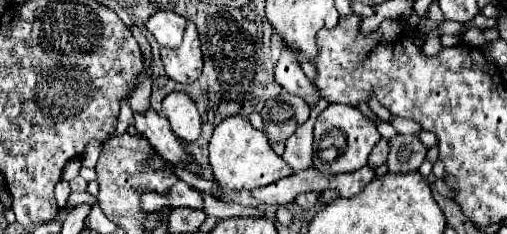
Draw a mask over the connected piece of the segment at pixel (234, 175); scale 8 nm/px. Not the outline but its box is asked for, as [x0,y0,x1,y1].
[209,116,293,190]

